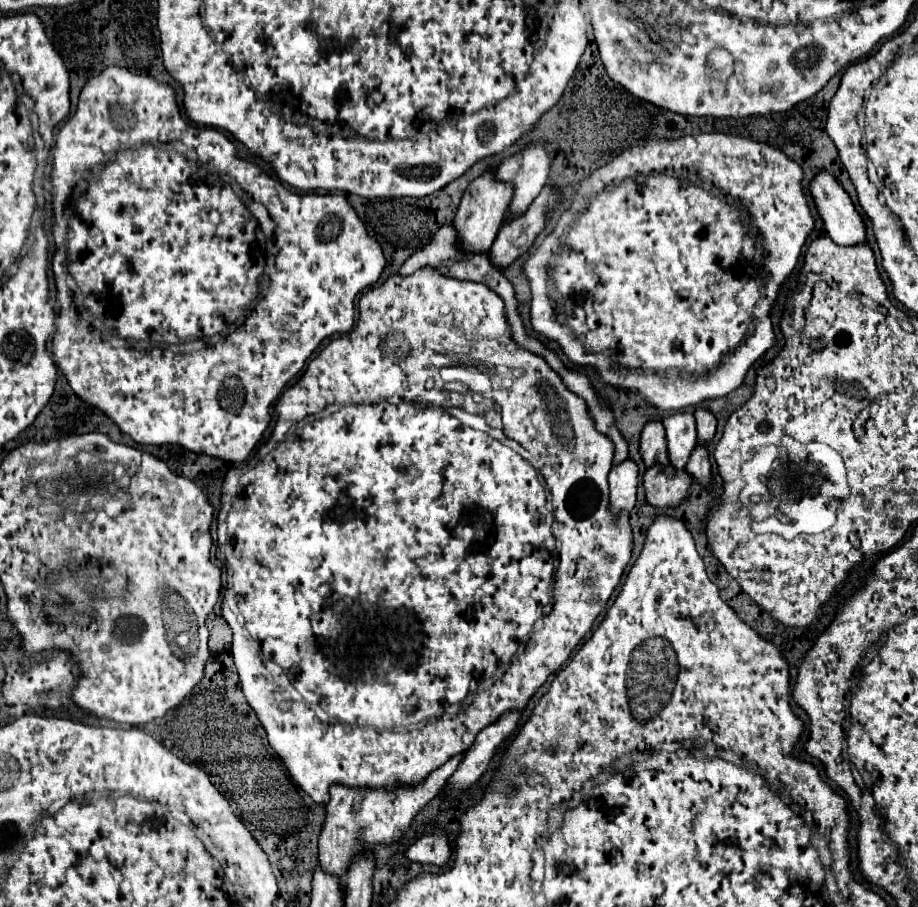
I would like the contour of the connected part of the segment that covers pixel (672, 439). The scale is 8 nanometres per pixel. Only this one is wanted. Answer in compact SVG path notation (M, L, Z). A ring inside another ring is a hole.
M674 412L670 416L664 416L662 424L666 428L668 456L670 456L672 466L674 468L684 468L686 462L688 462L688 456L692 454L692 448L698 442L694 414Z

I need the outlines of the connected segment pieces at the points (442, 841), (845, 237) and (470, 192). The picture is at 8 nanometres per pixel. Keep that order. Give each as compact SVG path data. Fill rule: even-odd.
M444 832L428 834L416 840L406 848L406 854L410 854L412 862L422 862L422 864L436 864L442 866L450 858L450 842Z
M818 170L810 180L810 194L818 208L828 236L836 244L852 246L864 242L864 222L856 212L848 192L828 170Z
M488 168L484 174L480 174L478 178L474 178L468 184L468 188L464 190L462 202L458 206L456 218L454 218L454 226L458 230L458 236L462 240L464 250L482 252L482 250L488 250L492 246L492 242L494 242L502 222L504 222L504 216L508 212L512 196L514 196L512 184L510 182L500 182L496 178L496 168Z

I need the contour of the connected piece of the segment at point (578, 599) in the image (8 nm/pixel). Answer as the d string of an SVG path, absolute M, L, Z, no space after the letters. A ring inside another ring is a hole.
M430 266L430 268L416 270L412 276L400 276L400 274L388 276L388 280L384 284L374 286L360 296L358 308L360 308L358 326L354 326L350 332L334 338L308 364L308 368L300 376L300 380L296 384L288 386L286 392L280 396L280 402L276 402L278 420L276 420L274 432L266 446L274 446L276 442L278 444L274 448L268 448L266 456L254 468L250 468L248 472L244 472L240 476L238 496L231 490L232 486L222 486L221 506L217 516L217 520L226 520L228 515L228 520L226 520L228 544L226 544L224 552L226 552L227 565L232 570L234 583L224 591L222 616L230 624L232 634L234 634L231 652L234 662L236 662L236 668L238 668L238 674L240 674L242 692L244 692L250 708L256 712L258 720L262 722L266 736L268 736L268 744L280 756L280 760L286 766L286 770L290 772L292 780L312 798L312 802L316 802L320 806L328 804L328 790L332 784L344 784L350 788L358 788L358 786L360 788L382 788L382 790L390 790L390 792L396 790L398 786L416 786L426 776L430 776L436 768L446 764L450 758L464 752L474 742L474 738L478 736L478 732L482 728L494 724L506 712L516 712L516 710L526 708L532 694L546 682L546 678L550 674L554 674L568 660L568 656L578 646L578 642L586 636L586 632L590 632L594 620L606 608L606 604L608 604L614 588L618 586L622 572L632 556L630 516L628 516L628 512L612 512L612 508L610 508L608 472L612 468L612 458L614 458L612 440L606 434L596 430L596 424L592 420L592 414L588 412L586 402L564 386L562 378L550 368L550 364L542 356L522 348L514 340L512 328L510 328L506 312L504 312L504 300L494 290L490 290L486 284L480 284L480 282L456 280L456 278L444 276L434 266ZM428 346L434 346L438 350L442 348L444 354L466 354L468 358L480 360L486 366L498 366L498 364L506 364L510 368L520 366L520 368L524 368L524 374L520 376L520 380L514 380L510 390L496 388L496 390L484 394L482 398L484 398L486 408L478 410L476 400L470 394L448 392L446 398L438 398L436 390L442 388L438 368L434 368L430 364L428 356L422 356L422 352ZM430 378L434 380L432 390L426 388L426 382ZM328 404L346 404L346 406L340 406L340 410L336 410L328 416L314 418L312 422L304 424L302 428L294 426L304 416L322 412ZM440 406L460 406L466 412L484 414L492 428L502 428L508 438L516 440L528 452L528 456L526 456L528 460L524 460L520 454L516 454L512 448L508 448L504 442L492 438L490 434L462 426L460 420L450 416ZM534 468L546 480L548 502L550 502L554 518L546 508L546 490L540 484L538 472ZM556 540L560 544L560 566L556 570L554 590L552 590L552 576L554 576L552 562L554 562ZM552 594L554 594L554 610L550 616L544 618L544 628L540 632L534 632L530 636L530 642L526 644L526 650L514 658L522 640L532 632L534 622L542 616L544 606L552 600ZM508 664L510 664L510 668L506 670L502 680L498 680L492 688L488 688L484 692L476 692L478 682L482 678L492 680L496 670L506 668ZM292 701L318 704L320 708L326 710L328 716L344 722L344 724L320 722L316 716L308 716L306 704L304 704L304 712L296 712L296 702ZM348 724L360 726L360 728L366 728L366 726L368 728L416 728L416 724L428 724L428 728L420 728L420 732L368 732L368 730L360 730L360 728L348 728Z

